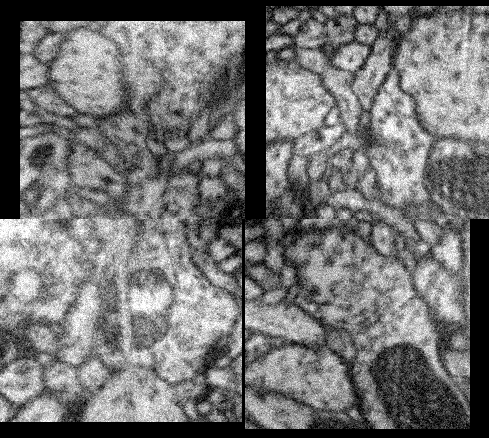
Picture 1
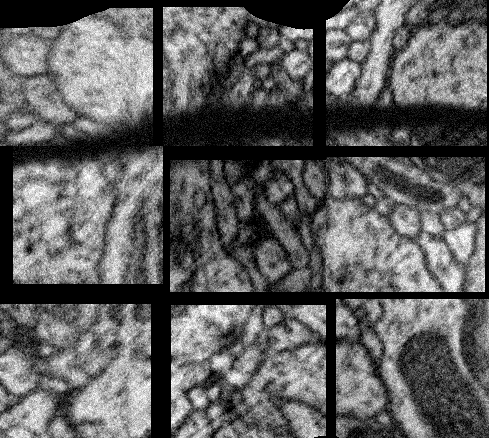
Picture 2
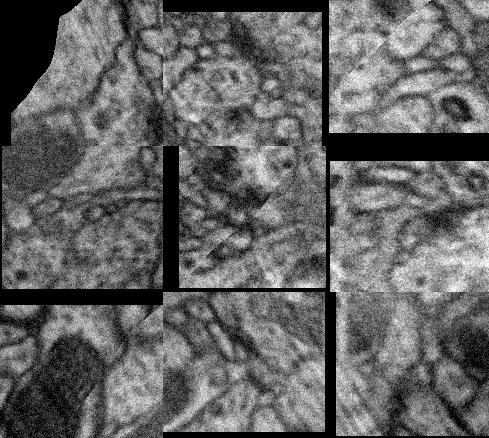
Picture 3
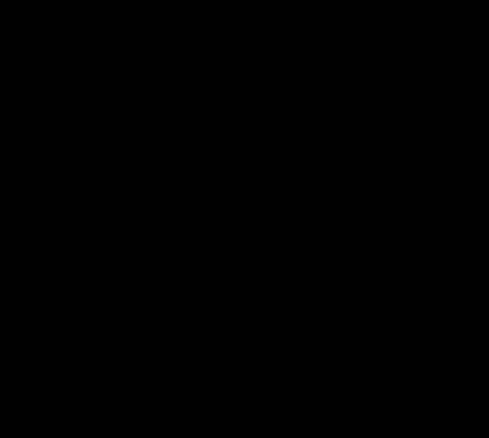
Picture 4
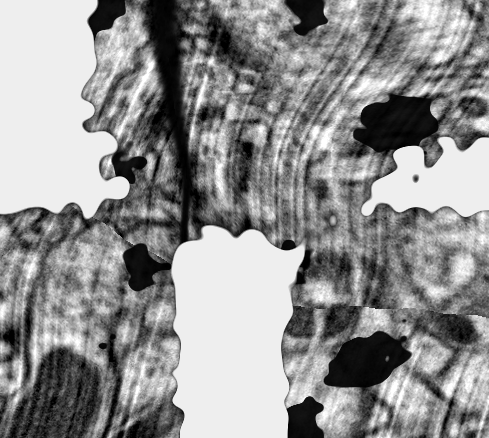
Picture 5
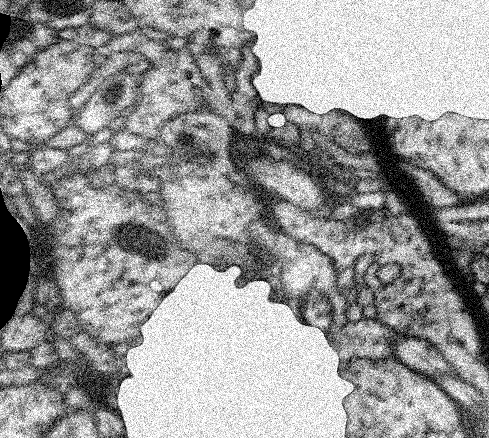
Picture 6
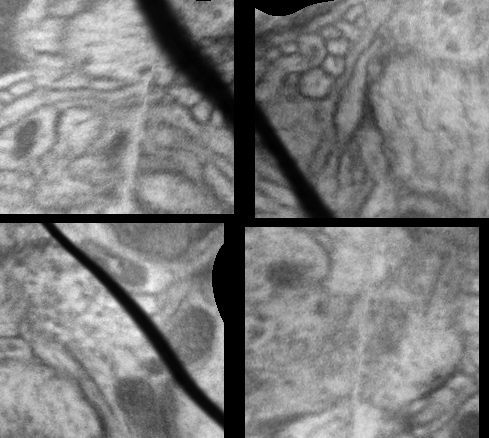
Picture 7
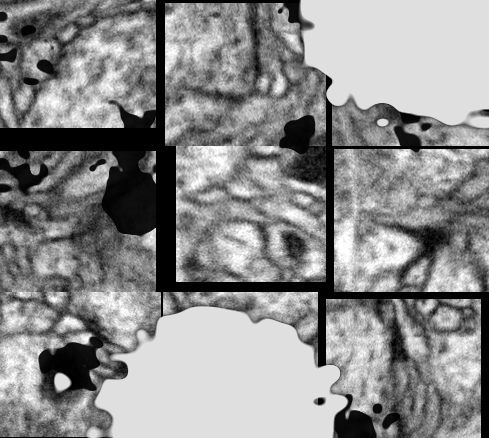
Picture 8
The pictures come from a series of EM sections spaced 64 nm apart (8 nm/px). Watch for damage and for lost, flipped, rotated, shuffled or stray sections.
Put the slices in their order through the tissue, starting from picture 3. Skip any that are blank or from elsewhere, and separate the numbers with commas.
3, 5, 1, 2, 7, 8, 6

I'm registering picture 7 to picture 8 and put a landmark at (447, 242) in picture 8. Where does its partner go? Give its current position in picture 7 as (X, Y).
(250, 434)

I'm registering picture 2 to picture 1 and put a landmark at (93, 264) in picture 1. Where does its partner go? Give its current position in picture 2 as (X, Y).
(121, 197)

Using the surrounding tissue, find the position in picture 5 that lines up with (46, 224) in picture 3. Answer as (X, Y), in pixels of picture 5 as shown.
(25, 233)

